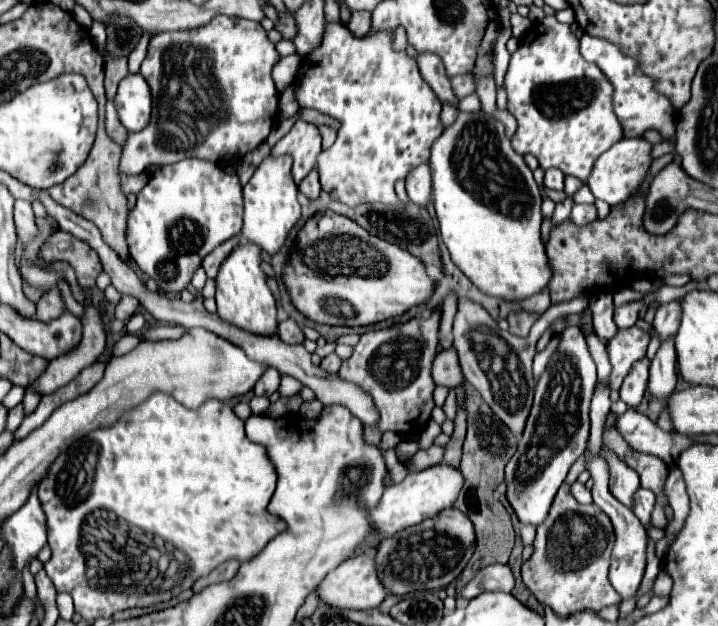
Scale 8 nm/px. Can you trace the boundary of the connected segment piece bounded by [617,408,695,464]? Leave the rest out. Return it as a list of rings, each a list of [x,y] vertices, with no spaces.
[[[629,408],[625,414],[619,416],[617,430],[633,450],[659,456],[667,464],[675,464],[677,456],[685,448],[695,444],[689,436],[659,428],[657,422],[649,420],[645,414],[633,408]]]

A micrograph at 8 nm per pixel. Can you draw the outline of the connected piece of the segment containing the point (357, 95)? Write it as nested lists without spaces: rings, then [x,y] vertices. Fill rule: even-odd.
[[[341,22],[327,24],[321,46],[305,56],[293,82],[301,108],[315,108],[341,122],[335,144],[319,154],[317,170],[321,188],[347,206],[367,202],[401,204],[395,196],[395,182],[405,178],[419,164],[429,162],[429,148],[433,146],[433,140],[443,132],[443,124],[439,120],[439,98],[421,78],[415,60],[405,52],[393,50],[391,36],[391,32],[379,32],[373,36],[357,38]]]

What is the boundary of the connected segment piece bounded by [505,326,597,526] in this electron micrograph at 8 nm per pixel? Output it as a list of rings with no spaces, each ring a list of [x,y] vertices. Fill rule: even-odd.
[[[569,326],[559,334],[557,350],[535,386],[535,402],[519,440],[515,456],[505,468],[507,498],[521,524],[541,524],[573,462],[585,452],[589,440],[589,404],[595,390],[595,362],[589,354],[585,334]]]

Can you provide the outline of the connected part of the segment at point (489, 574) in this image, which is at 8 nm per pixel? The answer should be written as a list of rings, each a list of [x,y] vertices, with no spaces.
[[[491,564],[475,574],[475,578],[463,588],[461,596],[471,600],[483,592],[511,592],[515,586],[515,578],[507,564]]]

